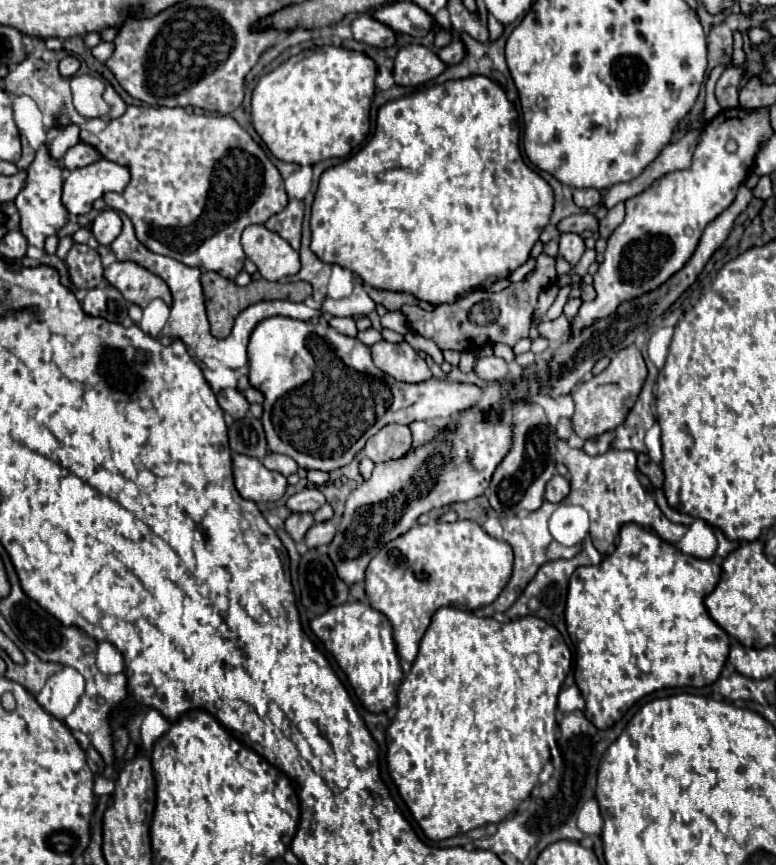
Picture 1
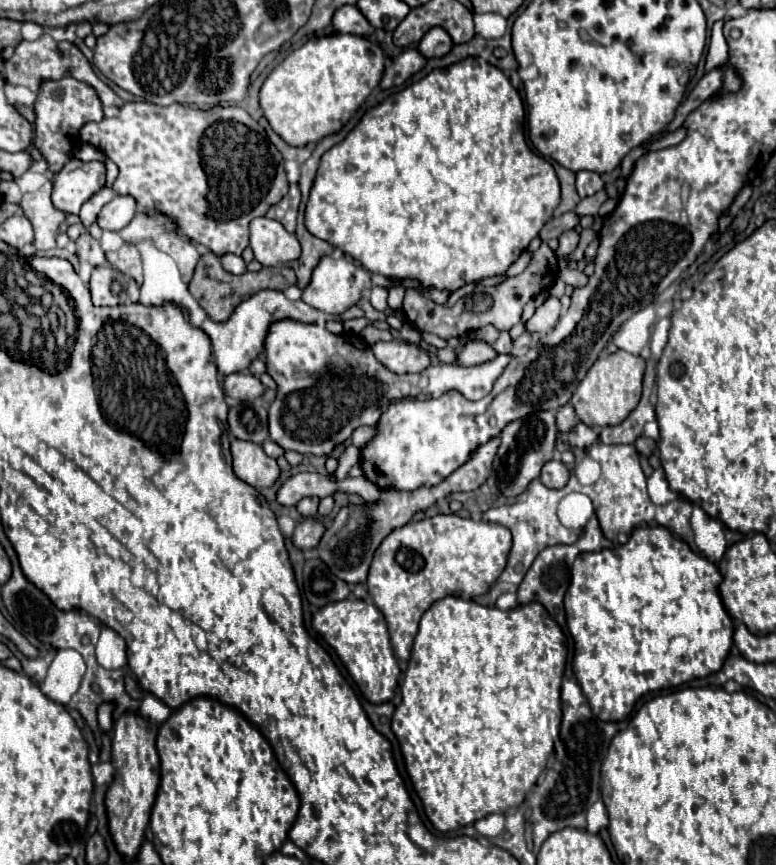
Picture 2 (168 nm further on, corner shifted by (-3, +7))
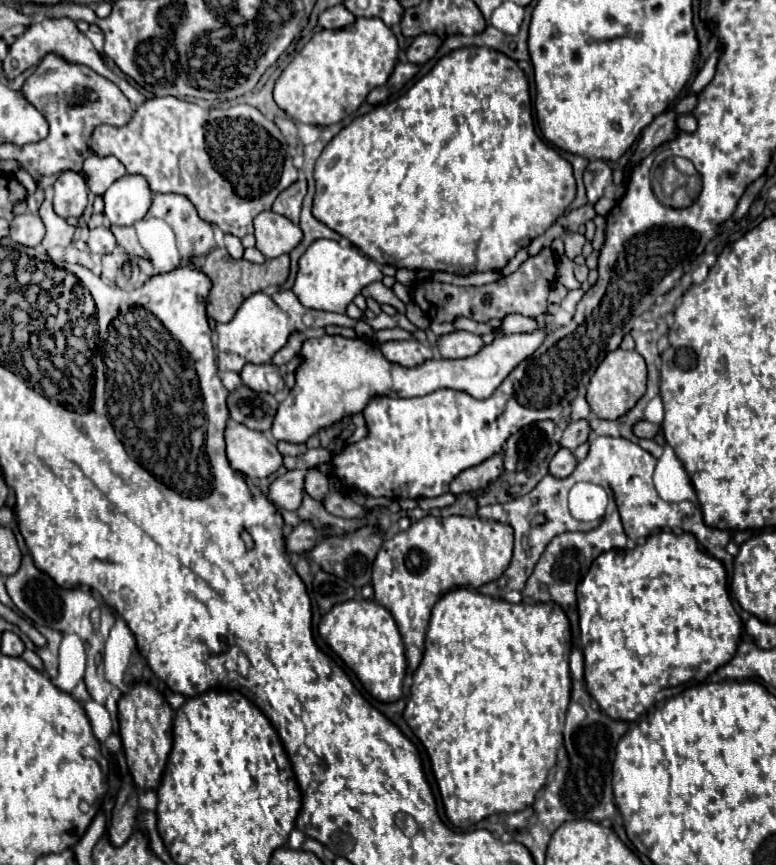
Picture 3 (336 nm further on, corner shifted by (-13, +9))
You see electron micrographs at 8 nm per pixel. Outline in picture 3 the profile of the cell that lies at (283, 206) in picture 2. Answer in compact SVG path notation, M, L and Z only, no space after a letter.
M301 174L299 180L295 184L291 184L287 190L283 190L275 204L273 204L273 210L285 218L289 218L293 224L299 224L299 212L301 212L301 202L307 194L307 182L305 182L305 176Z

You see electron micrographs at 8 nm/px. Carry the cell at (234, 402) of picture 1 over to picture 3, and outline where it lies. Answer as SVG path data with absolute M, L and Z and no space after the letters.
M247 364L241 370L241 380L247 388L255 392L269 392L275 394L285 388L285 382L281 378L281 372L275 364Z

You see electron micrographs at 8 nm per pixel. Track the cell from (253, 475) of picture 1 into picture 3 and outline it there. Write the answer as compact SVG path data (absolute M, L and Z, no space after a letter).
M229 420L225 428L225 444L231 466L249 478L267 478L283 464L283 456L275 442L233 420Z

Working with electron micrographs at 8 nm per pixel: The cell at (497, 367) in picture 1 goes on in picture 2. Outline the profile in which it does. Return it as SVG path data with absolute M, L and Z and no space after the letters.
M477 340L467 342L459 352L459 364L463 366L485 364L485 362L491 362L493 358L497 358L497 352L487 342L477 342Z

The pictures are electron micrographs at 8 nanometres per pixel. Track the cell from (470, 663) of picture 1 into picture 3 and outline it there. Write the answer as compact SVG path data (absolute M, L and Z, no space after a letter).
M457 588L447 592L435 606L429 622L429 630L425 636L425 656L419 664L419 668L413 674L413 686L411 686L411 698L405 706L405 720L415 732L415 736L421 740L425 746L429 758L431 758L431 768L435 772L441 798L445 804L447 818L453 822L457 828L469 828L477 824L479 820L491 816L491 814L511 814L519 812L527 806L533 804L535 794L543 788L549 770L557 762L557 750L563 744L563 729L566 712L571 702L571 672L569 672L569 652L571 652L571 630L569 630L569 620L563 614L563 610L557 604L543 604L543 602L519 602L519 604L509 604L499 598L491 598L485 594L479 594L475 590L467 588Z

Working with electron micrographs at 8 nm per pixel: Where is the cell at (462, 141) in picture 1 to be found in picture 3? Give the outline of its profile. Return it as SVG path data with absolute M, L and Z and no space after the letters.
M467 46L449 52L443 56L429 74L417 80L403 96L393 102L385 102L375 106L371 112L355 118L349 126L345 126L333 140L323 148L321 156L315 164L315 200L313 212L315 218L327 224L331 230L339 232L351 244L355 244L363 254L379 264L391 264L395 268L411 268L411 270L431 270L431 272L451 272L451 274L473 274L503 268L509 258L513 258L521 248L525 248L531 240L541 236L573 202L575 198L575 178L571 164L557 154L555 148L547 146L535 132L533 112L531 112L531 96L529 82L523 70L515 60L483 46Z

